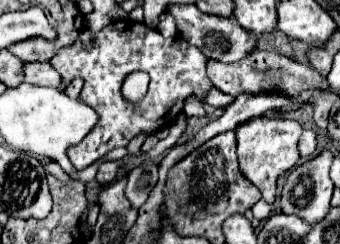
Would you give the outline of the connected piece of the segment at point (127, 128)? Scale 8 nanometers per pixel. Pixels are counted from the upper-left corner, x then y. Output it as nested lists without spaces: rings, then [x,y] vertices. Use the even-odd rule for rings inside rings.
[[[132,20],[112,22],[100,32],[84,28],[72,46],[60,48],[50,58],[50,64],[66,84],[74,78],[84,80],[80,98],[100,116],[98,124],[86,134],[86,138],[68,148],[68,158],[78,170],[84,170],[106,152],[126,146],[142,132],[154,134],[168,126],[182,112],[184,100],[190,94],[204,98],[204,94],[212,88],[212,82],[206,76],[206,56],[196,46],[190,46],[178,36],[164,38],[156,28],[148,28],[144,22]],[[134,70],[144,70],[150,74],[150,88],[142,102],[128,104],[120,94],[120,86],[126,74]]]

